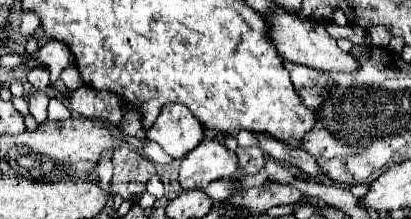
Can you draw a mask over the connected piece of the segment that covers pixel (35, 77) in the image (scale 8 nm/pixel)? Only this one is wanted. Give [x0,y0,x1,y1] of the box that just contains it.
[28,67,50,89]

